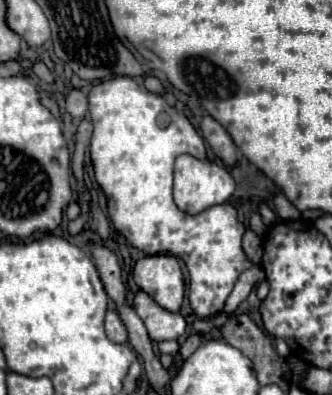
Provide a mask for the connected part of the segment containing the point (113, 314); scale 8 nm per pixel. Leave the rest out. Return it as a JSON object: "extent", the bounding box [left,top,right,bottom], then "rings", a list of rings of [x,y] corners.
{"extent":[106,308,128,344],"rings":[[[110,308],[106,312],[106,334],[112,342],[118,342],[118,344],[124,344],[128,342],[128,332],[126,332],[126,326],[120,318],[120,314],[116,312],[116,308]]]}

